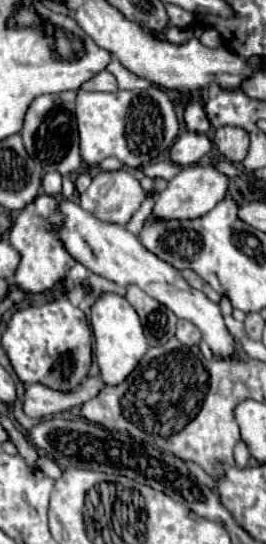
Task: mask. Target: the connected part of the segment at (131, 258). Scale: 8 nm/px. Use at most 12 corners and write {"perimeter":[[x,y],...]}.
{"perimeter":[[58,202],[54,226],[90,272],[190,320],[214,356],[236,352],[218,304],[120,224]]}

